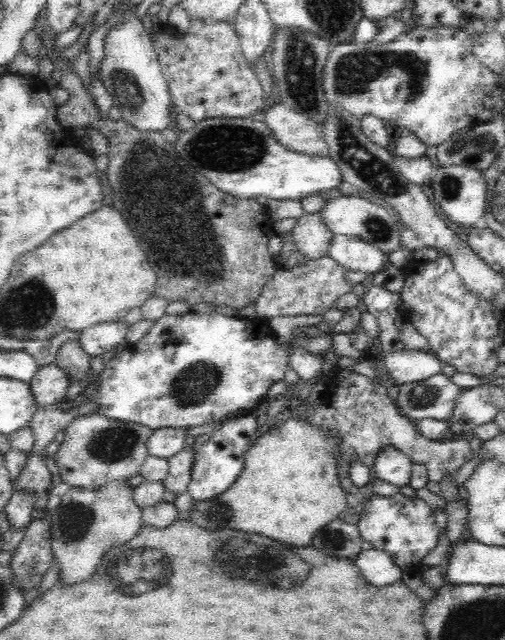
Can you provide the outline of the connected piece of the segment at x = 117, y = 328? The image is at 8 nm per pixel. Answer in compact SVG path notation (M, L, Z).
M126 322L96 324L81 331L80 347L91 358L100 357L114 350L116 345L125 340L129 325Z

